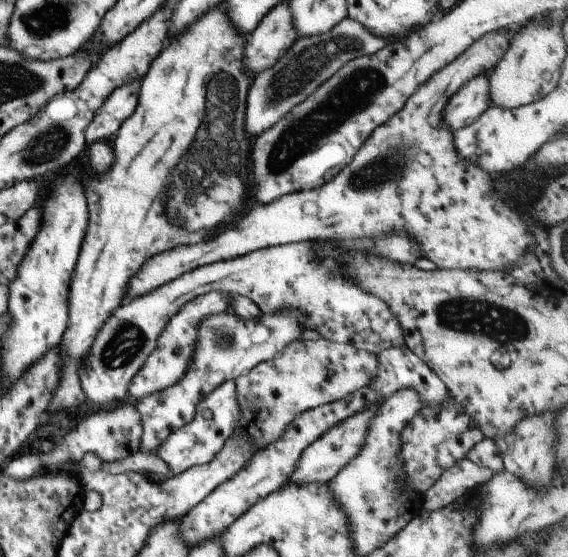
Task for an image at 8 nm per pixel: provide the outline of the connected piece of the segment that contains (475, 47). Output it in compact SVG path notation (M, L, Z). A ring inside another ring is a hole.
M520 27L501 28L486 33L467 48L455 61L434 73L425 84L421 84L417 91L396 113L383 125L375 128L367 141L359 147L355 157L331 181L320 185L311 191L296 191L283 195L281 199L259 205L249 211L235 227L211 238L211 241L201 241L191 245L183 245L183 249L173 249L153 257L141 273L135 275L131 281L129 297L137 297L149 293L184 273L198 267L218 261L230 260L235 257L251 253L258 249L299 243L300 241L326 242L343 241L343 239L375 239L391 237L391 233L409 233L409 237L417 243L421 258L432 261L440 269L461 269L461 271L499 271L505 272L509 267L518 263L519 257L527 253L535 237L529 231L529 223L519 215L516 207L507 205L505 201L493 197L495 191L494 177L485 169L465 161L459 157L453 139L454 132L449 131L443 123L443 109L447 107L449 99L457 93L467 81L475 79L477 75L491 74L492 69L509 49L509 43Z

